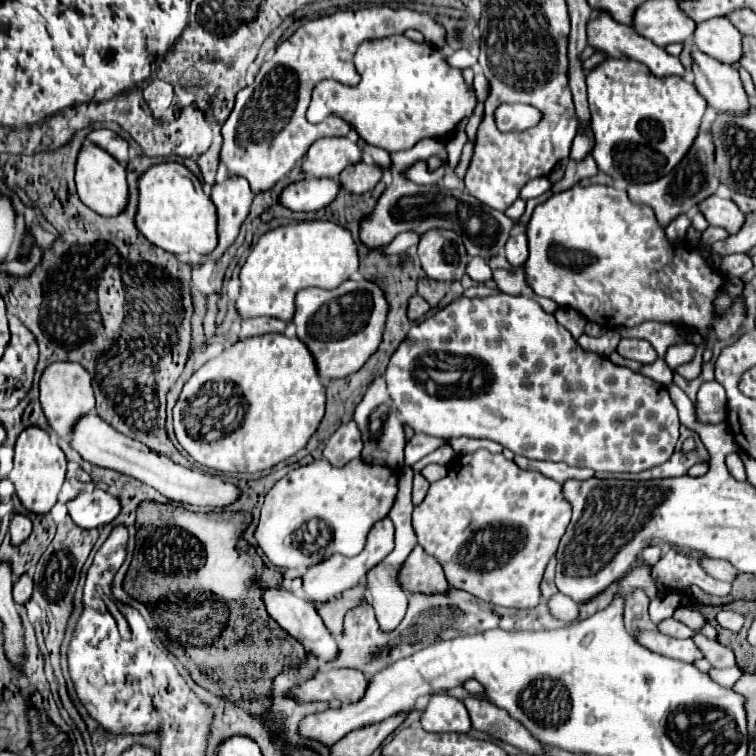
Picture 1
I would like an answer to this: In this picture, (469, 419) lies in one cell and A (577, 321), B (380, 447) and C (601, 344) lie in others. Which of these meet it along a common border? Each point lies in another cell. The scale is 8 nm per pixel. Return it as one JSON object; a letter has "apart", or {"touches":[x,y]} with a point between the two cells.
{"A":{"touches":[564,326]},"B":{"touches":[392,399]},"C":{"touches":[589,350]}}

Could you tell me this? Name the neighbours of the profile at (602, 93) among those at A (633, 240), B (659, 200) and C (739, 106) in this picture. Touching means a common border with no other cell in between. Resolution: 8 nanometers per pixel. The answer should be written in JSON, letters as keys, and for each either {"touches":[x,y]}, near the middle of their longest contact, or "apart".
{"A":{"touches":[619,187]},"B":{"touches":[673,167]},"C":{"touches":[699,92]}}

